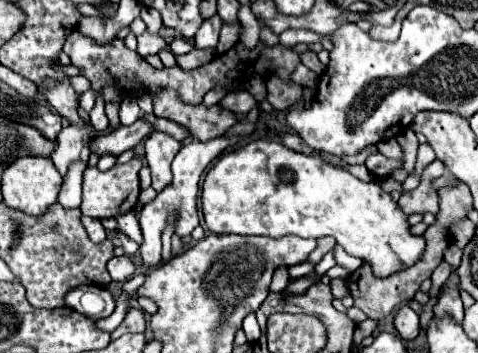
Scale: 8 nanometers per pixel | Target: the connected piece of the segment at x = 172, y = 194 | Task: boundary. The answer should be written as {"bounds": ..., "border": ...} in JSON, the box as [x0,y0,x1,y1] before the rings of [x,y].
{"bounds":[138,138,234,268],"border":[[[214,138],[208,142],[188,142],[180,148],[180,152],[176,154],[174,162],[172,162],[172,172],[174,172],[174,180],[172,184],[168,184],[162,192],[158,192],[158,196],[148,202],[140,214],[138,214],[138,222],[142,228],[142,244],[140,244],[140,256],[142,256],[142,264],[146,268],[158,266],[160,264],[160,250],[162,250],[162,242],[160,236],[168,224],[168,218],[172,214],[176,214],[176,226],[174,232],[178,236],[188,236],[196,226],[199,225],[199,218],[197,212],[197,196],[198,196],[198,182],[202,172],[208,168],[208,164],[212,162],[212,158],[216,158],[224,148],[228,148],[230,144],[234,144],[234,138]]]}

